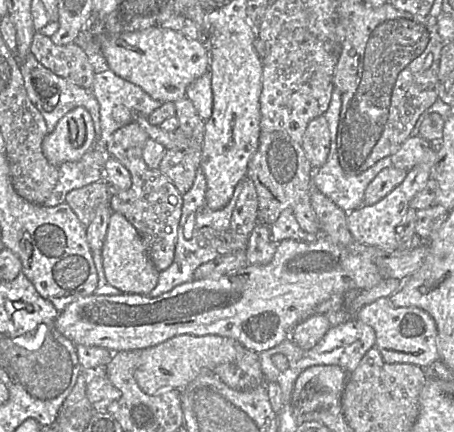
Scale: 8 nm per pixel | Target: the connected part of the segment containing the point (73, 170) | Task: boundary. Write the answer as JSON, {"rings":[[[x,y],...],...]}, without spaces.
{"rings":[[[106,146],[102,151],[97,148],[90,149],[78,161],[59,165],[57,167],[58,181],[43,205],[54,207],[63,204],[70,191],[103,181],[103,169],[108,159],[110,159],[110,155]]]}

